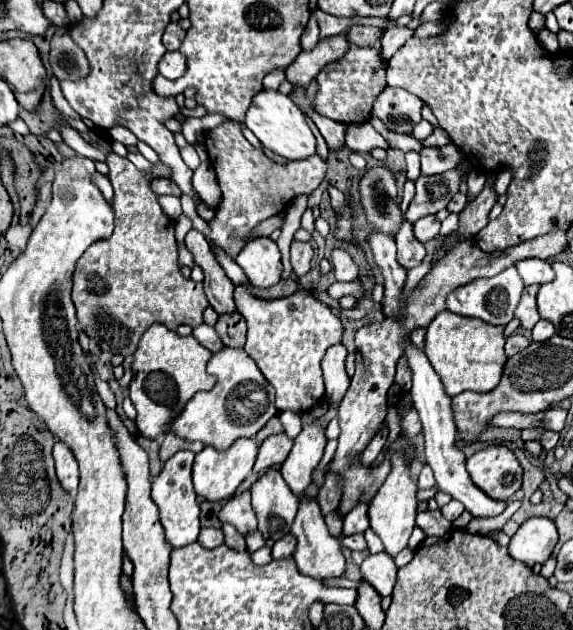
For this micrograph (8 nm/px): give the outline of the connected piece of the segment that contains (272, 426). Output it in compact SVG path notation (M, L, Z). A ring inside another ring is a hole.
M275 415L257 435L255 435L255 439L261 443L265 437L269 437L269 435L277 435L277 433L283 433L283 425L281 425L281 421L279 421L279 417Z

